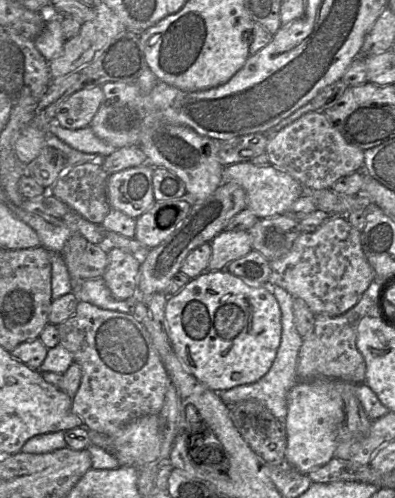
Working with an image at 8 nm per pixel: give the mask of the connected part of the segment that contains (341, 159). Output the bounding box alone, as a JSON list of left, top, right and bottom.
[266,111,364,188]

